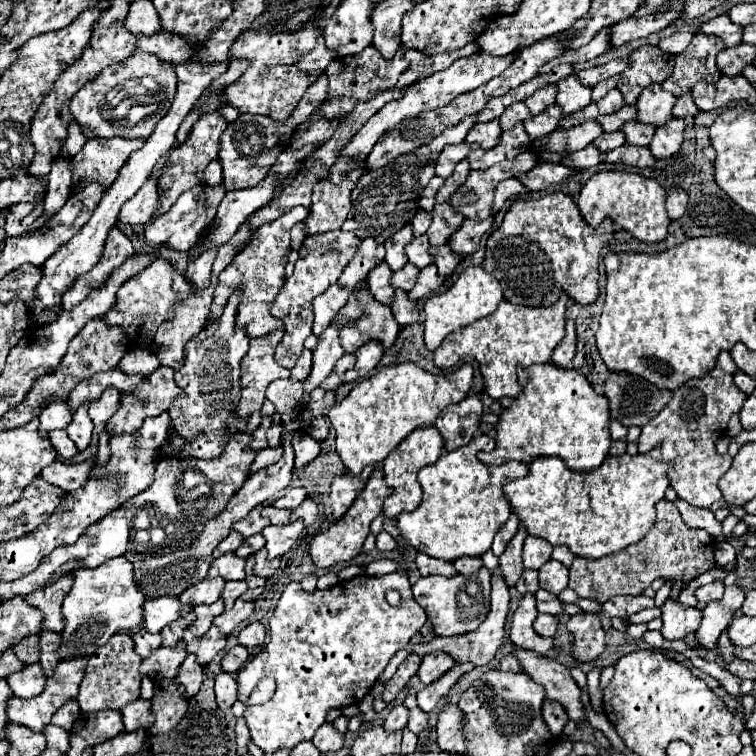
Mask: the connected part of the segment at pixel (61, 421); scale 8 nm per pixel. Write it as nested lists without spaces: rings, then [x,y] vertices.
[[[51,401],[41,411],[39,421],[41,421],[41,425],[39,425],[41,435],[47,435],[49,431],[55,431],[55,429],[65,429],[69,425],[69,421],[71,421],[67,401]]]

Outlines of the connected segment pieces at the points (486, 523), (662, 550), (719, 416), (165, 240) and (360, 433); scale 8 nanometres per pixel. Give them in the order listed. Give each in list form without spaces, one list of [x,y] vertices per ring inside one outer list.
[[[487,435],[475,437],[465,449],[457,453],[443,453],[437,463],[419,471],[419,483],[423,489],[421,505],[411,513],[401,513],[397,527],[401,535],[429,557],[443,561],[455,561],[459,557],[481,557],[491,549],[497,529],[509,519],[509,503],[503,495],[503,485],[508,479],[525,477],[528,466],[518,461],[503,465],[483,465],[477,459],[479,451],[491,451],[495,441]]]
[[[661,499],[657,503],[657,523],[651,527],[647,537],[637,545],[617,553],[617,557],[605,557],[605,561],[585,561],[575,557],[569,567],[569,587],[579,597],[589,597],[595,601],[609,601],[617,595],[643,595],[643,591],[659,577],[691,581],[701,573],[715,567],[715,539],[703,529],[691,529],[683,523],[675,503]]]
[[[723,351],[709,375],[703,379],[691,379],[675,389],[669,405],[641,429],[639,453],[649,453],[659,445],[663,459],[675,461],[675,465],[667,471],[671,487],[677,491],[679,499],[691,503],[693,507],[711,507],[711,503],[723,497],[717,481],[731,467],[731,457],[719,455],[715,451],[715,441],[725,433],[731,415],[739,413],[743,401],[747,399],[747,395],[733,383],[735,369],[735,361],[727,351]]]
[[[199,185],[197,189],[183,193],[177,199],[177,203],[173,205],[173,209],[169,209],[169,213],[165,213],[165,217],[159,217],[157,221],[145,225],[145,243],[149,247],[165,245],[175,251],[189,251],[197,243],[201,231],[209,225],[209,221],[213,221],[213,213],[217,213],[217,205],[221,203],[221,197],[225,197],[223,185],[219,185],[219,187]]]
[[[413,363],[381,367],[371,379],[361,381],[329,411],[337,433],[337,455],[349,473],[359,475],[363,467],[381,463],[409,433],[433,425],[445,407],[461,403],[473,385],[473,367],[461,365],[451,375],[431,375]]]

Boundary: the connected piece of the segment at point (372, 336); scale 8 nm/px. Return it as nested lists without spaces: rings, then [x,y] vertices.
[[[359,287],[357,291],[361,305],[365,305],[365,317],[357,321],[357,325],[349,325],[349,329],[341,329],[341,345],[347,353],[357,353],[361,345],[367,341],[381,341],[385,351],[395,343],[399,325],[389,307],[377,303],[367,287]]]

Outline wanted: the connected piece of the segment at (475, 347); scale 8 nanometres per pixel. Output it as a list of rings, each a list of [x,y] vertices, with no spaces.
[[[561,293],[559,301],[553,307],[537,307],[537,309],[529,309],[529,307],[515,307],[509,301],[501,301],[501,305],[497,307],[497,311],[491,317],[485,317],[473,325],[467,325],[465,329],[451,333],[435,351],[435,365],[439,369],[449,369],[453,365],[457,365],[459,361],[463,361],[465,357],[473,357],[475,361],[479,361],[481,365],[481,375],[483,375],[483,383],[485,383],[485,391],[491,399],[499,401],[501,397],[517,397],[523,389],[517,381],[517,367],[529,367],[535,363],[549,363],[551,361],[551,353],[557,347],[557,343],[565,337],[565,303],[569,297],[565,297],[565,293]]]

